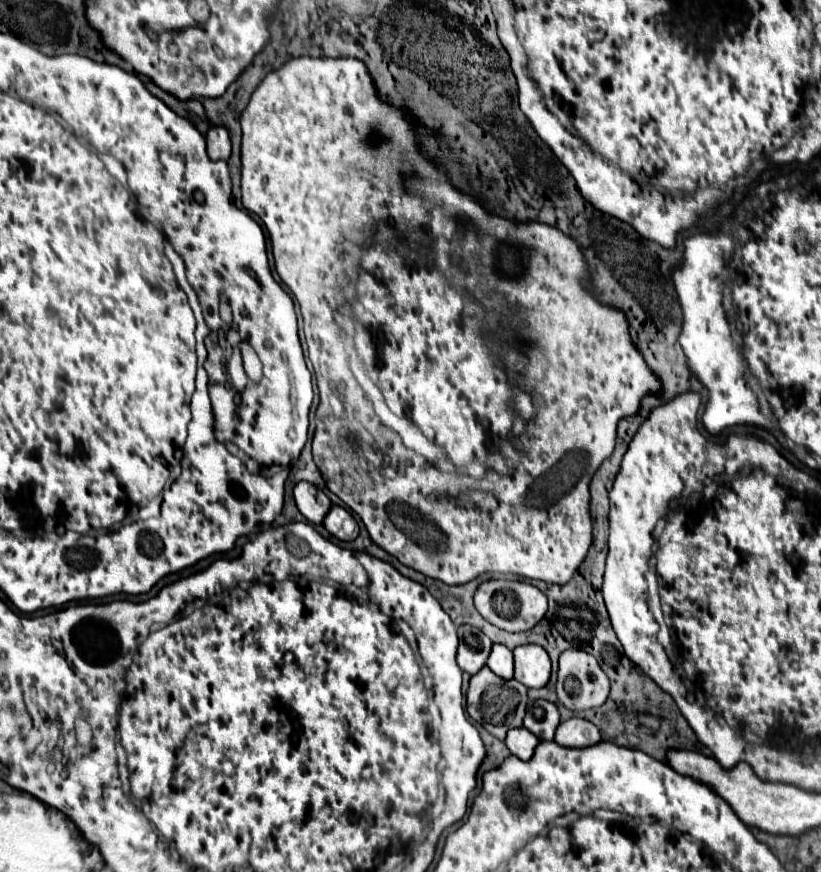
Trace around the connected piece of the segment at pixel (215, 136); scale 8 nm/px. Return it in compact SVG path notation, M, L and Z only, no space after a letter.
M210 127L206 133L206 145L208 145L208 157L212 161L228 159L230 157L230 135L226 127Z

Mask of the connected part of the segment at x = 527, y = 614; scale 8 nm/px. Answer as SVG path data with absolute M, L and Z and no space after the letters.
M496 579L496 581L484 581L474 595L474 605L478 609L478 613L492 625L496 625L498 629L504 629L508 633L518 633L518 631L530 631L546 613L548 609L548 601L546 595L530 585L530 583L522 583L522 581L504 581L504 579Z

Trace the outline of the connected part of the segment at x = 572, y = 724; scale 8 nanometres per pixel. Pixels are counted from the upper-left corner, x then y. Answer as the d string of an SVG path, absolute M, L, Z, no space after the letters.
M572 717L558 725L554 741L562 747L590 747L590 745L600 743L602 739L600 739L600 731L594 723Z

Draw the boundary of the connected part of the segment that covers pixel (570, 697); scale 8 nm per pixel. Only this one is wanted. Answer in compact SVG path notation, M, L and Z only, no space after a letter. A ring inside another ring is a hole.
M568 649L560 655L558 663L556 695L564 707L584 711L600 707L608 699L610 681L590 653ZM566 685L576 685L576 689L566 689Z

